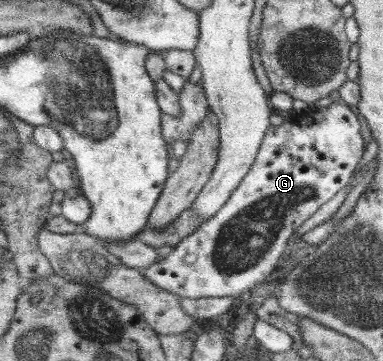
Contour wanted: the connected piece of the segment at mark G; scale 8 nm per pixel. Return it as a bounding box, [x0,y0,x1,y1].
[141,101,365,297]

